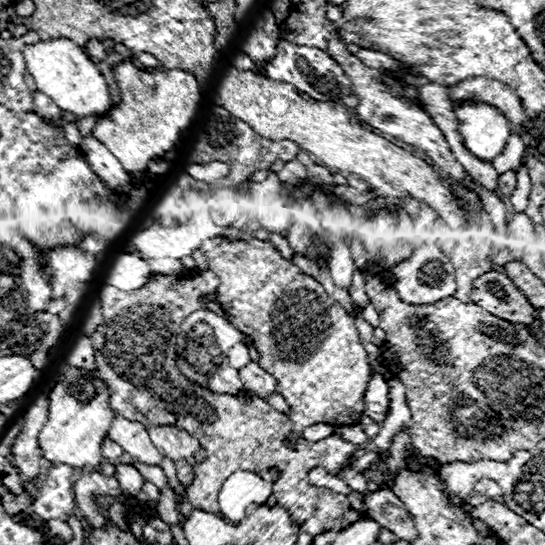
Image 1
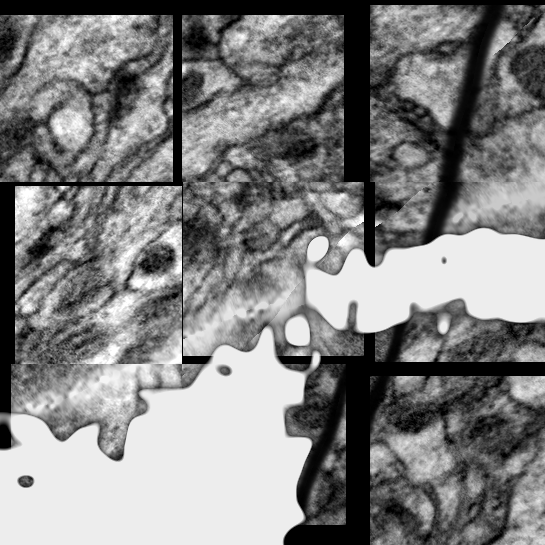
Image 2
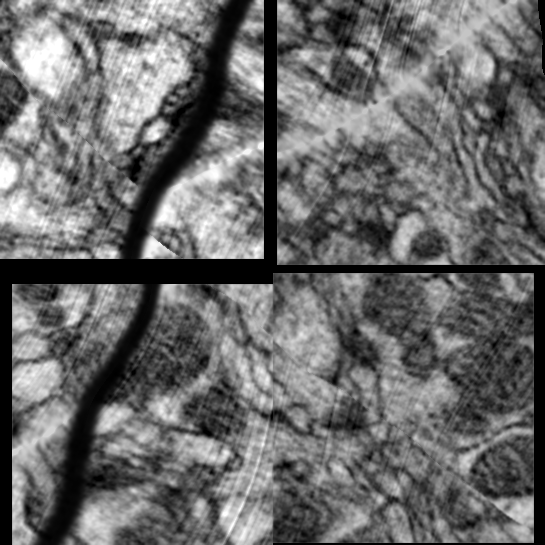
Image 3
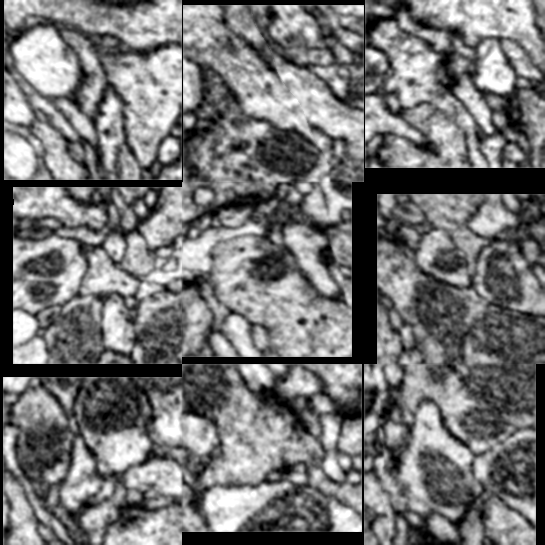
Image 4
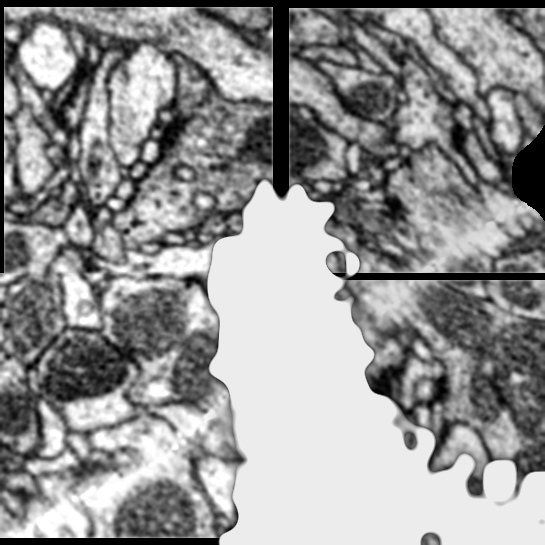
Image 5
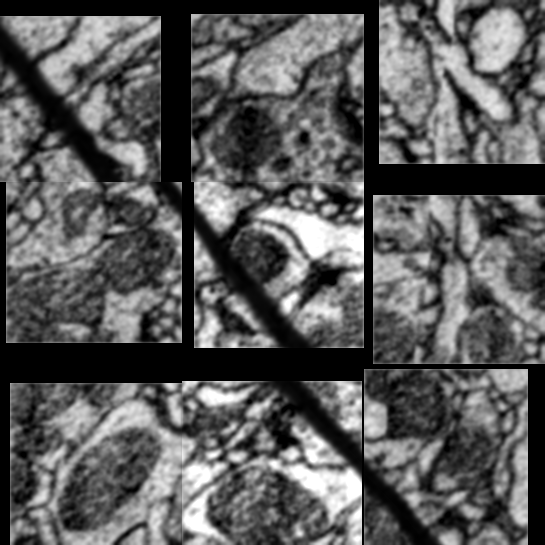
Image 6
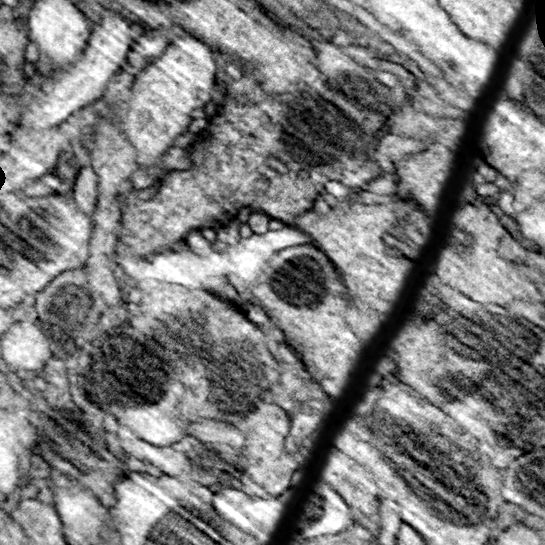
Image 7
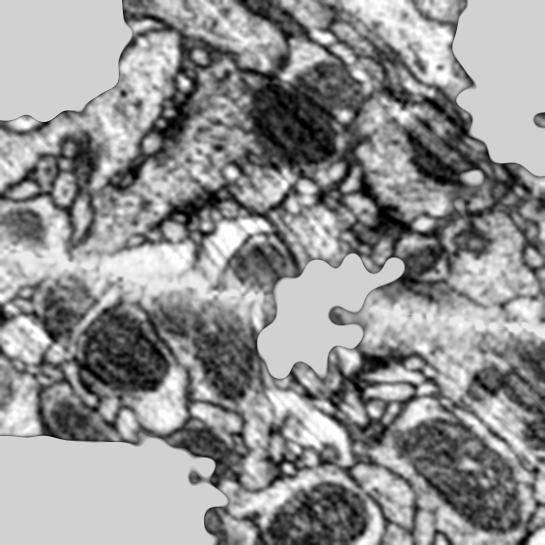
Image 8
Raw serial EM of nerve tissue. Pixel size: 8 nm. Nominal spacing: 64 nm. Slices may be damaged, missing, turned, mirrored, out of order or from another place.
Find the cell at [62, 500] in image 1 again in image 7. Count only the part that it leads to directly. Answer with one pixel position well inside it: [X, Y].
[94, 416]

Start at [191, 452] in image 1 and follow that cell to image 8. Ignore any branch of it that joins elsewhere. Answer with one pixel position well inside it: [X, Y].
[213, 416]

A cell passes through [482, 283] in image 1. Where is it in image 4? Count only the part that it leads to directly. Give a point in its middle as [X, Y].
[503, 278]

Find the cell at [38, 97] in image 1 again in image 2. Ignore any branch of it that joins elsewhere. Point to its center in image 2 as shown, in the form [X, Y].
[480, 122]

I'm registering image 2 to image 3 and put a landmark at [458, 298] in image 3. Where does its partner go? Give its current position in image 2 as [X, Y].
[99, 316]

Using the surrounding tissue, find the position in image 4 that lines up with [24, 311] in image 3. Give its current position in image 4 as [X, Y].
[17, 289]

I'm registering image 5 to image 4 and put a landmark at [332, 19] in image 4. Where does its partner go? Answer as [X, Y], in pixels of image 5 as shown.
[349, 17]

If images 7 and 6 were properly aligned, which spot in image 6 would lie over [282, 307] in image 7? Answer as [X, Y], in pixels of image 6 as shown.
[274, 284]

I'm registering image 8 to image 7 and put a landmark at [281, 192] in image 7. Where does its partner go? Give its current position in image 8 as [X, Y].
[252, 182]

